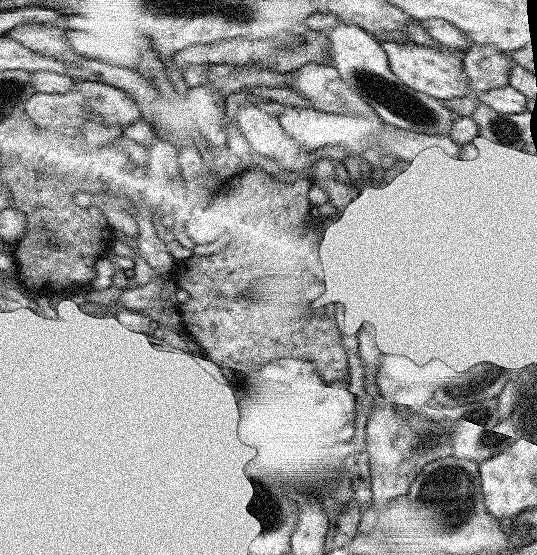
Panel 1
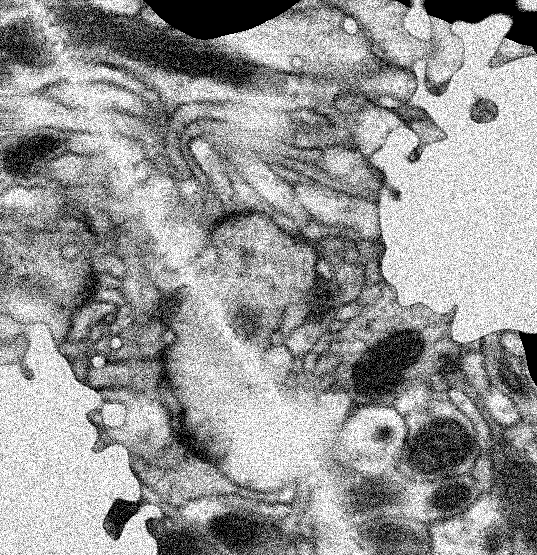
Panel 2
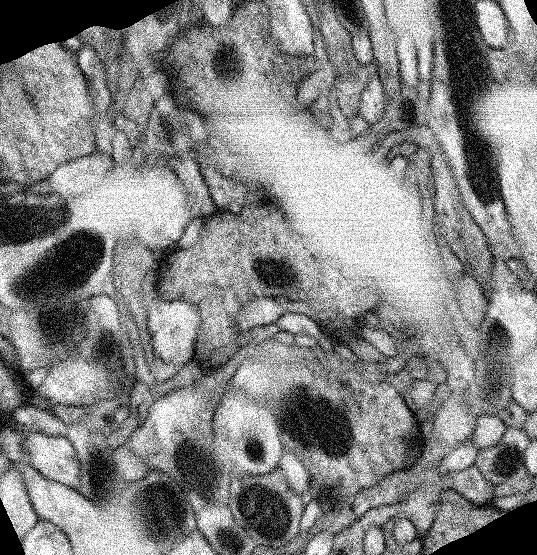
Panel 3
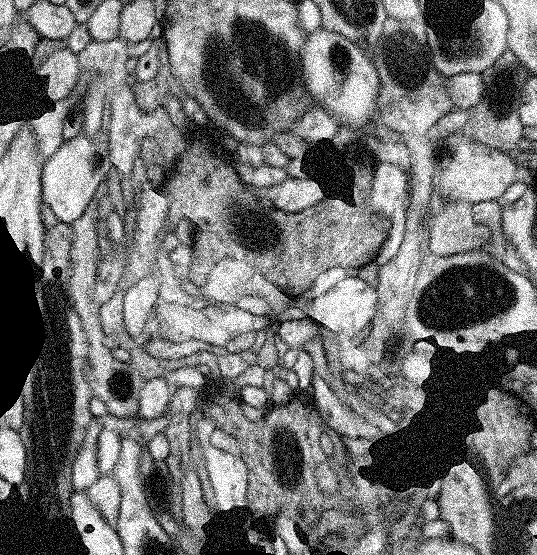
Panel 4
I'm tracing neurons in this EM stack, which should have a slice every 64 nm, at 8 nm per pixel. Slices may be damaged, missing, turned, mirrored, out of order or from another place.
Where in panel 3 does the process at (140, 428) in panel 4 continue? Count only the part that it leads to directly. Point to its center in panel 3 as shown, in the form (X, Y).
(348, 89)

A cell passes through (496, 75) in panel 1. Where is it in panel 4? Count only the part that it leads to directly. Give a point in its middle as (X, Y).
(56, 20)

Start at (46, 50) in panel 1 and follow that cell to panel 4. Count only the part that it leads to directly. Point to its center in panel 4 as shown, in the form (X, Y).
(102, 490)

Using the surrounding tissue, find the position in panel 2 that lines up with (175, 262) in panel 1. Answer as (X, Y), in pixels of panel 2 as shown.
(165, 295)

